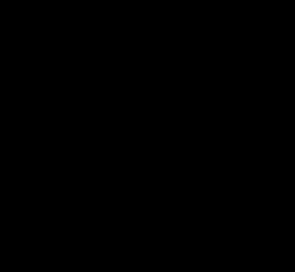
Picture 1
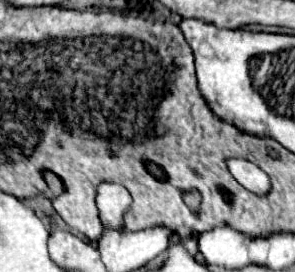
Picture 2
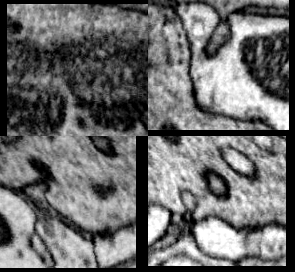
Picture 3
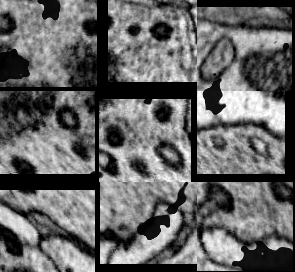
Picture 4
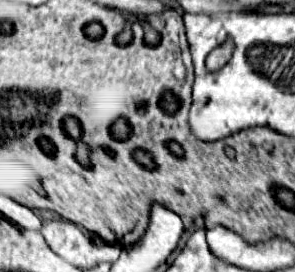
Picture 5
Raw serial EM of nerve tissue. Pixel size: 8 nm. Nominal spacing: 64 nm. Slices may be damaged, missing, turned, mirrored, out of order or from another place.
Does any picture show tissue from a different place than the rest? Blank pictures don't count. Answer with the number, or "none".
none

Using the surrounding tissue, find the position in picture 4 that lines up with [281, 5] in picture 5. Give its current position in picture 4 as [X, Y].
[278, 12]

